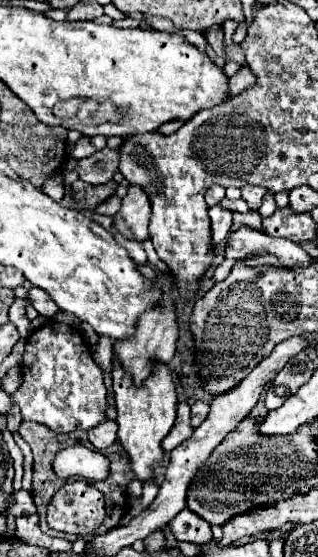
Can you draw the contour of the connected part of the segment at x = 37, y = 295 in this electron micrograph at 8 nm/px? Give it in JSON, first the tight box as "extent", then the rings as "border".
{"extent":[26,287,60,319],"border":[[[32,287],[30,291],[28,291],[28,297],[26,297],[30,303],[32,303],[32,307],[38,311],[38,315],[42,315],[42,317],[48,317],[48,319],[52,319],[60,309],[56,309],[56,305],[52,305],[52,299],[48,297],[48,293],[44,293],[42,289],[38,289],[38,287]]]}

